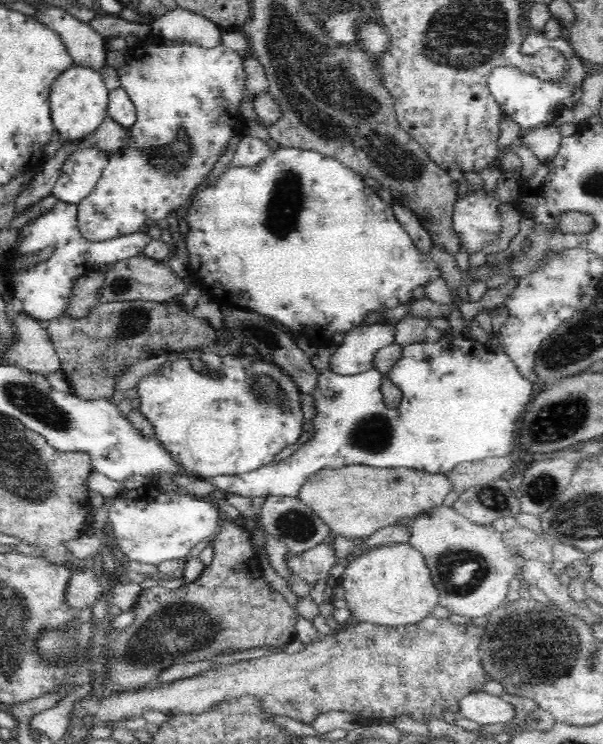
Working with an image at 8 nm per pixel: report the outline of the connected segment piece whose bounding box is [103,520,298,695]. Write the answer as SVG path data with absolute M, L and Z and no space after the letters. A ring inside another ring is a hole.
M232 520L222 522L221 527L210 542L214 560L200 577L177 589L158 585L140 592L133 609L134 623L110 643L104 695L156 686L159 674L173 664L258 646L281 649L296 639L298 613L263 576L257 547L250 544L250 532Z

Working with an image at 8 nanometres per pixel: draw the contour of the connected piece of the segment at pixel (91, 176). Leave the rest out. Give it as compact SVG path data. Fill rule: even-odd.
M94 147L73 153L62 166L53 188L54 198L73 205L82 202L92 194L108 161L108 153Z

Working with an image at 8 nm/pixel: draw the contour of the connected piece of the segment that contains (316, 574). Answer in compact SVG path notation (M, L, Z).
M327 541L294 556L286 557L288 569L311 588L321 586L329 578L329 570L336 564L336 552Z

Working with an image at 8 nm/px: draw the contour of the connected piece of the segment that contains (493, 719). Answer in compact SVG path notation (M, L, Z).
M484 690L463 696L458 701L458 706L459 716L480 725L505 723L512 721L516 716L516 710L512 704Z

